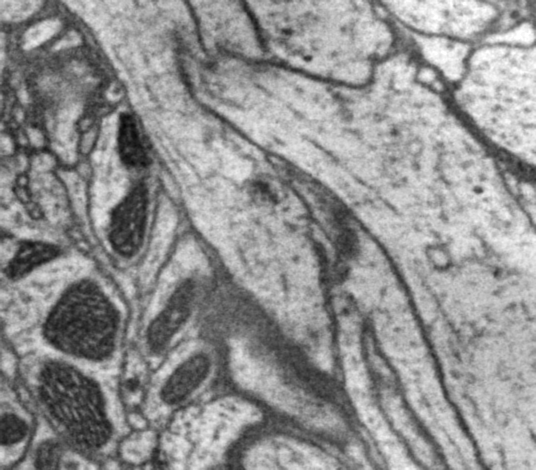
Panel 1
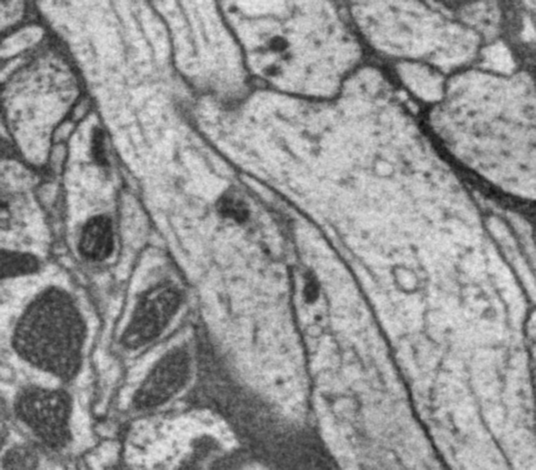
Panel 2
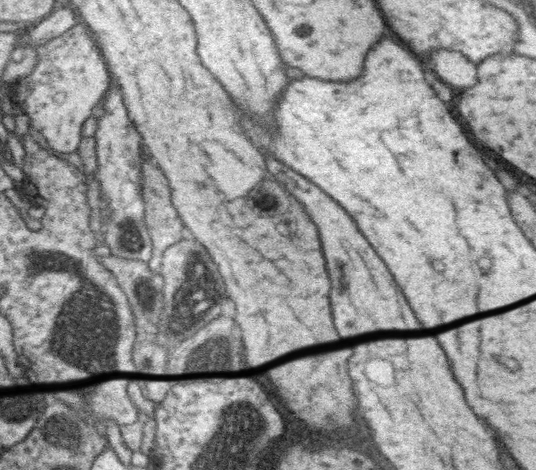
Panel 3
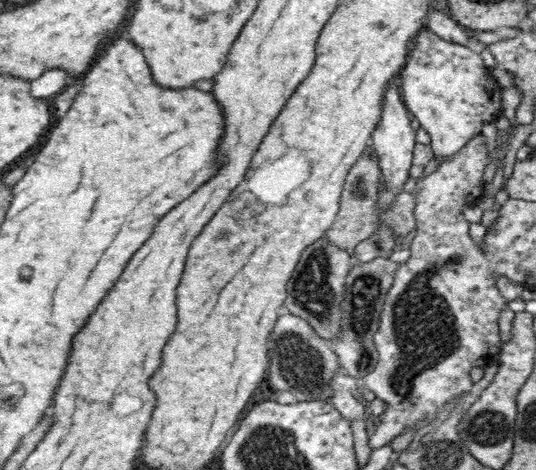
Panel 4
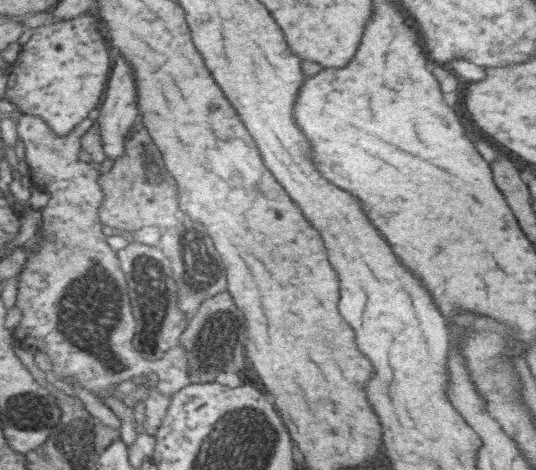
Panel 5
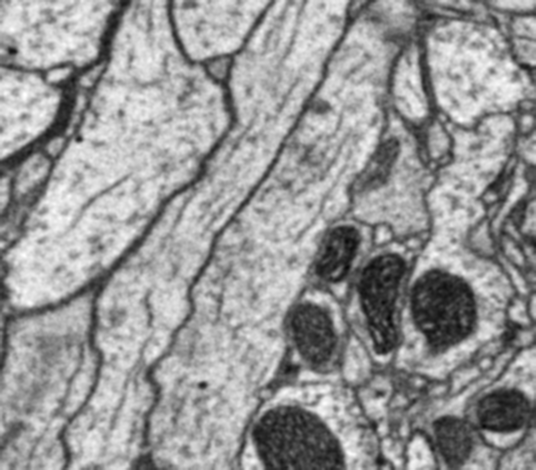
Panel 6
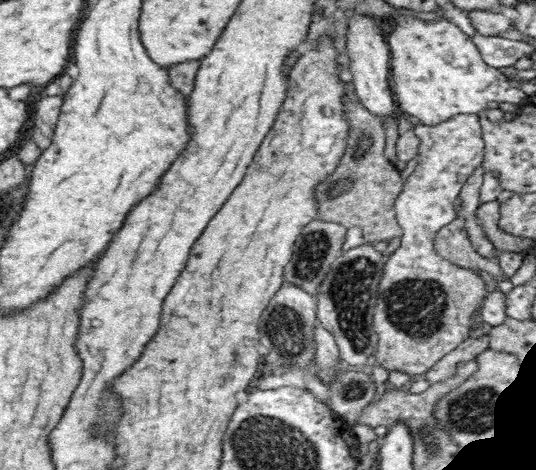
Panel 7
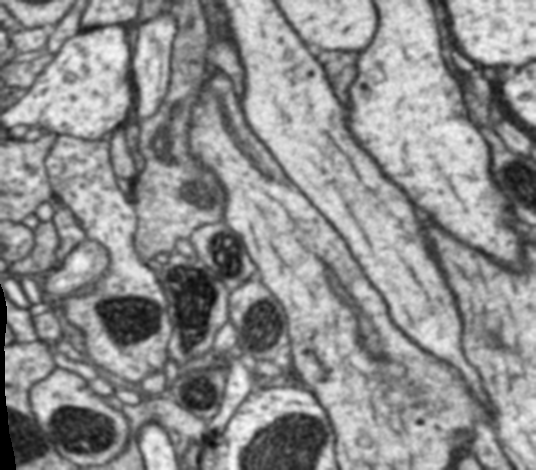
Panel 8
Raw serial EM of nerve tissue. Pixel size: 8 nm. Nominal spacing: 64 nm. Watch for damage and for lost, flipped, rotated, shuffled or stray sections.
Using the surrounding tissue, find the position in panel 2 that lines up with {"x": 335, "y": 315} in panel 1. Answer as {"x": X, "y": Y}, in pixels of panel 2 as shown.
{"x": 302, "y": 335}

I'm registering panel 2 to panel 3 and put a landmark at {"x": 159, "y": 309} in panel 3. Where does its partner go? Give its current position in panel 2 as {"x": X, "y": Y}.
{"x": 125, "y": 312}

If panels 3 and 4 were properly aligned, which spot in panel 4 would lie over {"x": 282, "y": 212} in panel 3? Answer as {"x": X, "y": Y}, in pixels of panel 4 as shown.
{"x": 228, "y": 219}

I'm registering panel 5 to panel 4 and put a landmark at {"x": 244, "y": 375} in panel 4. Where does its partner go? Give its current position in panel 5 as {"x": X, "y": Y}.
{"x": 266, "y": 359}

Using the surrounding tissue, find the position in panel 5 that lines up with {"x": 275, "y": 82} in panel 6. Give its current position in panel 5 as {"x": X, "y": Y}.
{"x": 260, "y": 82}

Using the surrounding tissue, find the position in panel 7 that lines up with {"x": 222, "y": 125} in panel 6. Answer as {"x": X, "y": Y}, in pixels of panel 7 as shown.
{"x": 193, "y": 133}

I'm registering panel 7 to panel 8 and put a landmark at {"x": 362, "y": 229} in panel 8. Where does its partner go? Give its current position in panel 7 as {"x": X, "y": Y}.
{"x": 172, "y": 239}

